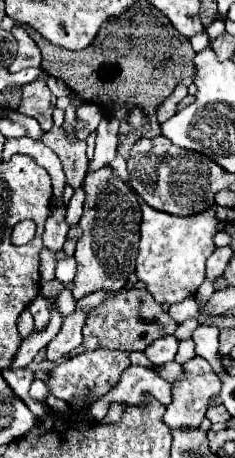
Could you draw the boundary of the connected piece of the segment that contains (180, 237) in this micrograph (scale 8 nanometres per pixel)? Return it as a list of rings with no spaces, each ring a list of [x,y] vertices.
[[[136,194],[142,208],[142,224],[140,224],[140,250],[136,260],[136,274],[146,284],[146,290],[154,296],[154,300],[176,304],[184,298],[196,294],[198,286],[204,282],[204,268],[208,256],[214,252],[214,234],[218,230],[216,208],[208,208],[198,216],[170,216],[166,212],[158,212],[150,208]]]

